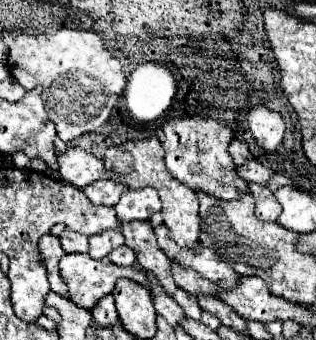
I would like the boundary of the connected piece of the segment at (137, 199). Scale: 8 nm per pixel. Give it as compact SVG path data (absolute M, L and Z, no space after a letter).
M125 189L121 195L121 201L113 205L117 217L121 223L125 221L149 221L149 217L157 211L161 211L161 201L155 189Z

